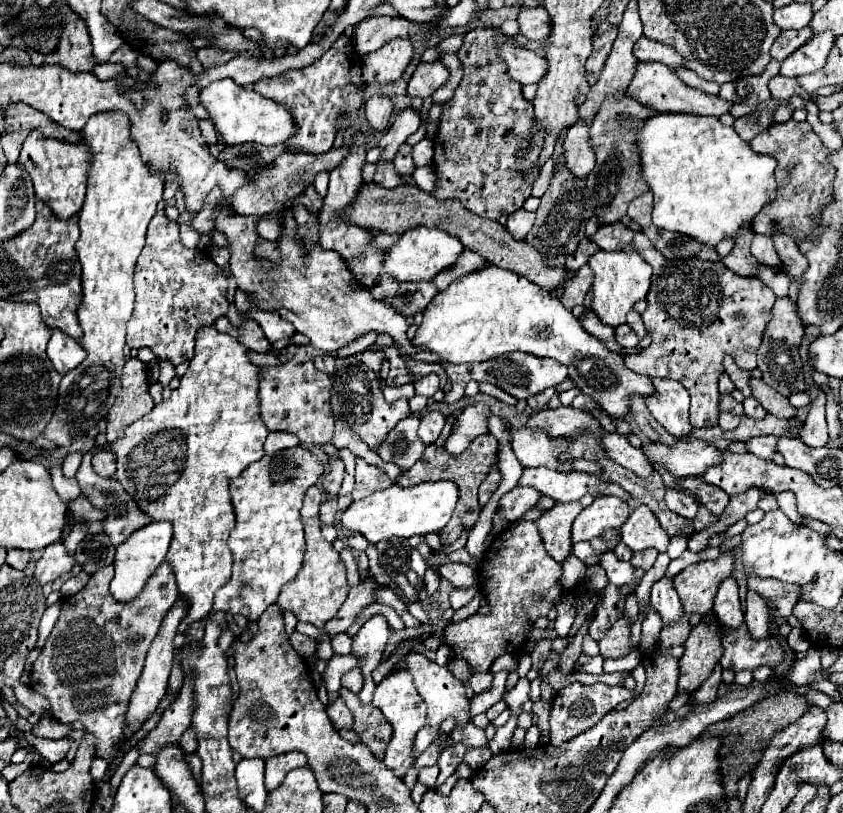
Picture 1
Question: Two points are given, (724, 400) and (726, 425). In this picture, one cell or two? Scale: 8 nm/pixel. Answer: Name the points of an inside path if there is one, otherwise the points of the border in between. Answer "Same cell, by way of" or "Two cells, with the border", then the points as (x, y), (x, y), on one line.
Two cells, with the border (720, 414), (724, 413), (725, 411), (730, 411), (730, 413), (735, 413), (736, 415), (742, 417)

